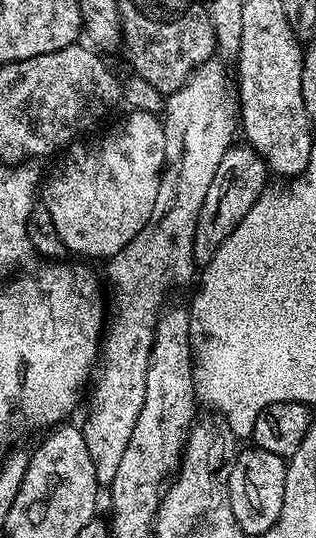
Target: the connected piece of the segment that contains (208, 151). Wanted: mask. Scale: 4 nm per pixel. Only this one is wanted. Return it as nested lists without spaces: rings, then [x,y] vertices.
[[[218,61],[201,64],[184,87],[166,96],[162,121],[165,165],[153,213],[145,229],[106,264],[107,279],[115,290],[115,308],[112,311],[110,308],[109,326],[101,340],[101,362],[94,380],[95,392],[91,395],[91,416],[81,427],[99,485],[109,485],[113,481],[117,465],[121,465],[121,456],[129,449],[133,425],[137,425],[137,417],[141,417],[155,327],[165,307],[163,298],[174,283],[189,282],[191,274],[193,279],[197,271],[193,257],[197,213],[201,213],[205,193],[209,193],[221,157],[225,157],[233,145],[231,138],[235,131],[237,135],[237,99],[232,88],[231,91],[227,88],[226,69]]]

